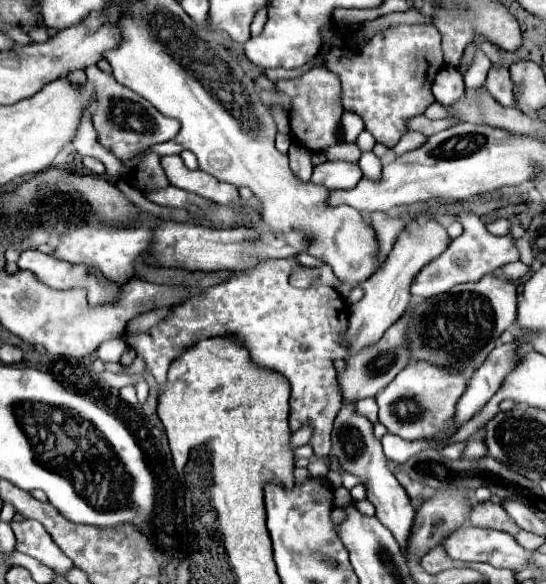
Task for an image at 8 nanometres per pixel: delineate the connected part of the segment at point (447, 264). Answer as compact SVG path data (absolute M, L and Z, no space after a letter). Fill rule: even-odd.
M461 212L457 220L463 224L465 234L455 238L441 256L437 256L433 262L429 262L427 266L423 266L419 270L417 278L411 284L411 296L415 296L415 298L433 298L437 294L445 294L449 288L453 288L457 284L477 282L485 274L491 274L497 268L519 260L519 250L517 250L511 236L501 236L499 238L499 236L489 234L485 224L473 212Z

